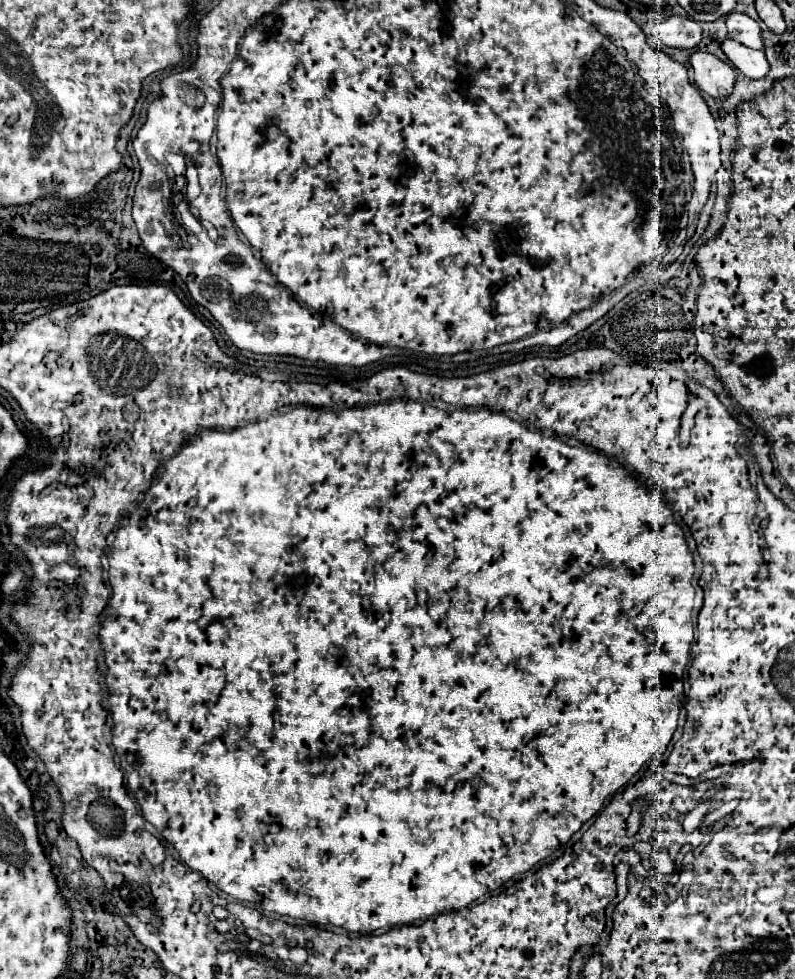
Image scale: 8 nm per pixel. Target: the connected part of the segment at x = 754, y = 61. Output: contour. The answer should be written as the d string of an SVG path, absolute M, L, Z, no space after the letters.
M725 39L721 43L721 49L745 77L763 79L769 73L769 61L761 51L753 51L733 39Z

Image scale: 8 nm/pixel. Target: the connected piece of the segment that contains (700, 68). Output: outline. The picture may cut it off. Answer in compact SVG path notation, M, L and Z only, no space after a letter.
M697 51L691 55L691 67L697 89L711 95L715 101L723 101L731 95L733 83L737 79L737 73L731 65L717 59L715 55Z

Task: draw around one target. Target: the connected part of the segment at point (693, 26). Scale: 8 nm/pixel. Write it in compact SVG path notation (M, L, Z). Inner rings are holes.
M673 15L661 23L659 39L669 47L695 49L701 43L701 27L697 21Z

